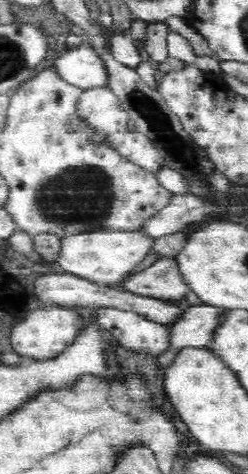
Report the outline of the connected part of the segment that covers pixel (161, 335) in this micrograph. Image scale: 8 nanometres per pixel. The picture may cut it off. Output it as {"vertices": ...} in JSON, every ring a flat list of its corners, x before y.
{"vertices":[[100,306,96,311,97,324,109,337,136,350,161,354,167,348,168,329,148,321,136,313]]}

